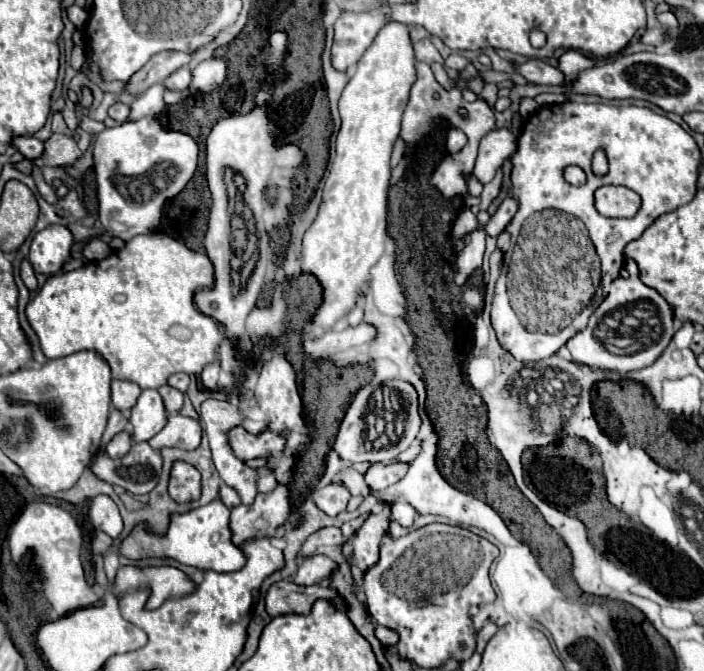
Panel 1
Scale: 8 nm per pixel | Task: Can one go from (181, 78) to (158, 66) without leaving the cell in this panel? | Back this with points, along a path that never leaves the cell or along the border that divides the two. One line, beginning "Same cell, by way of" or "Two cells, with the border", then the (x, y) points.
Two cells, with the border (163, 85), (165, 79), (167, 79), (169, 75), (172, 75), (175, 71), (177, 71), (177, 69), (180, 69), (184, 66), (189, 66)

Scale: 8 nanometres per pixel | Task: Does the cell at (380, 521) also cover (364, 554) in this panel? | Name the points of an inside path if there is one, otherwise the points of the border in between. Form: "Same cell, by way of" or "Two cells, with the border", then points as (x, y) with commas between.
Same cell, by way of (363, 553)

